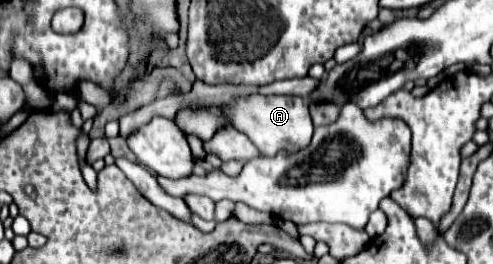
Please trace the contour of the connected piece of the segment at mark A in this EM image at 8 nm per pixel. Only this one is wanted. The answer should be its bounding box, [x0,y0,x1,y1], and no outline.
[228,95,314,157]

